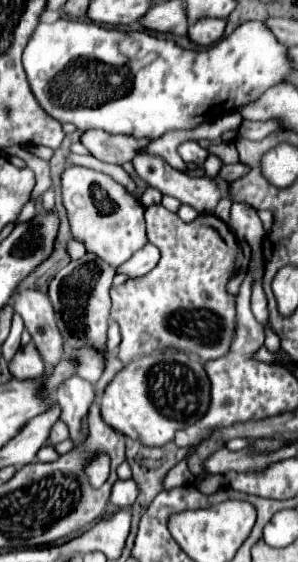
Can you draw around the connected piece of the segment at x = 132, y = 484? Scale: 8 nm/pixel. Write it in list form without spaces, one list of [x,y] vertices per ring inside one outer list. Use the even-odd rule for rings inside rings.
[[[134,479],[128,481],[116,481],[112,487],[112,495],[110,495],[110,503],[114,507],[130,507],[138,497],[138,485]]]

